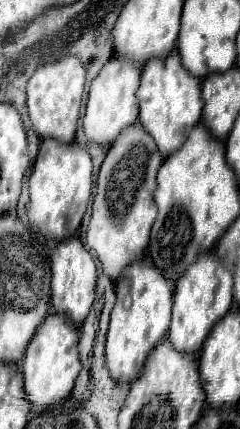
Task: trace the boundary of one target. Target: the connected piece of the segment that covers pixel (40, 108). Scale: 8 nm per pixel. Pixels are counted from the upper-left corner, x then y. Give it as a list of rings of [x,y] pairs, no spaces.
[[[65,56],[53,64],[35,70],[27,84],[27,108],[33,130],[39,138],[55,138],[59,142],[73,142],[85,84],[85,66],[77,56]]]

